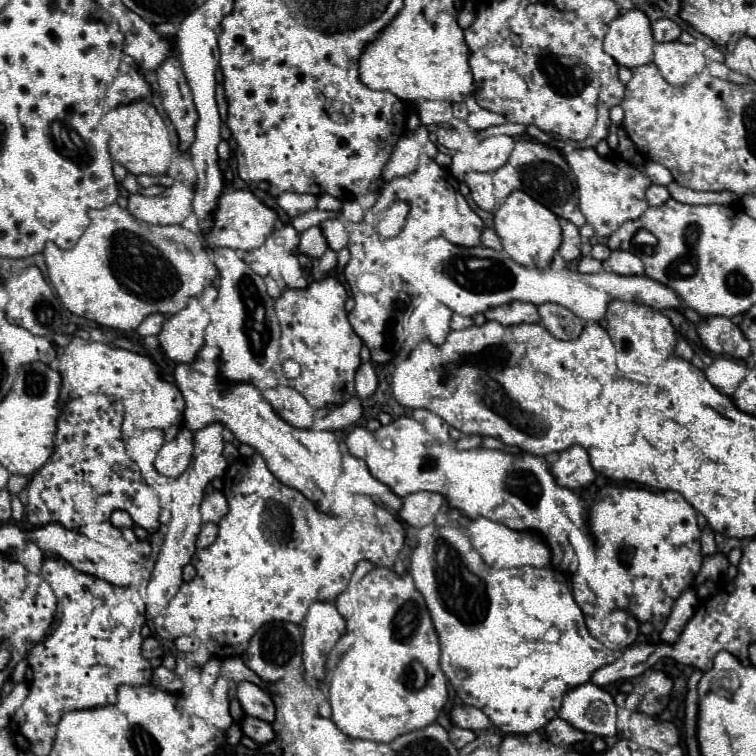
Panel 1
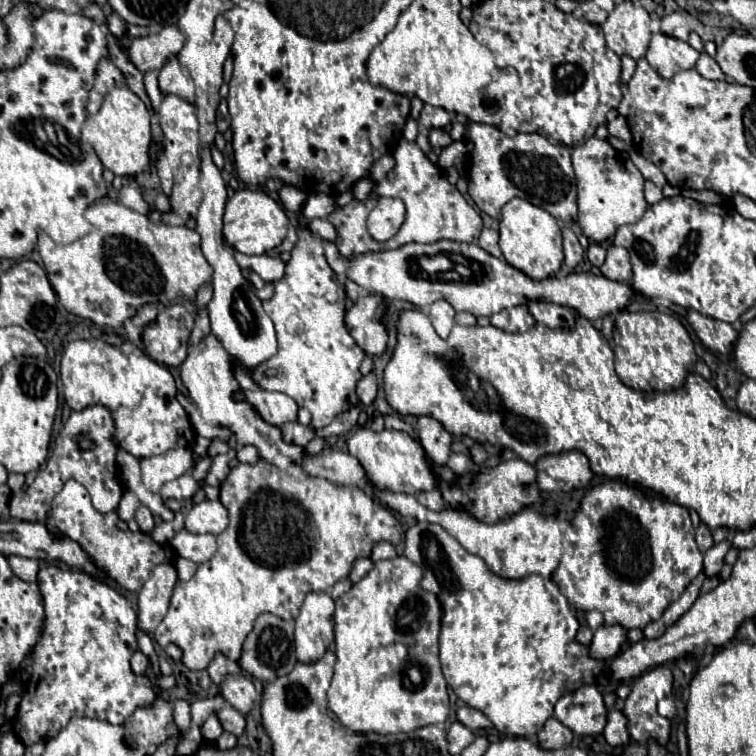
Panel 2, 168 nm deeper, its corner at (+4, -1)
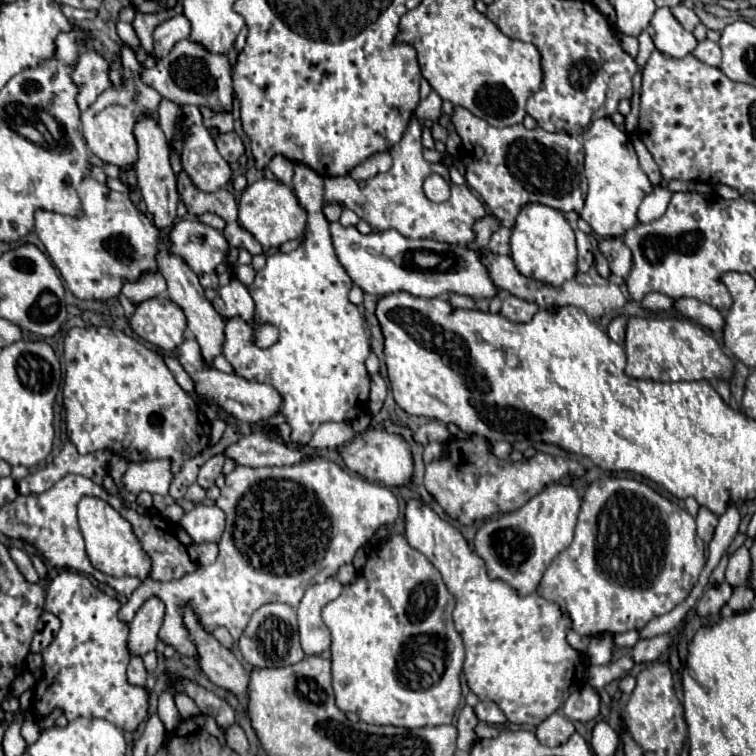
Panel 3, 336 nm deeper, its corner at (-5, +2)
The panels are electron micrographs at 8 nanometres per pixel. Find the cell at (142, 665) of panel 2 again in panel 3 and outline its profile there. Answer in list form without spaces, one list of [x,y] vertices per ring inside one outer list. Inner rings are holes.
[[[132,656],[130,666],[128,666],[128,682],[136,684],[136,686],[144,686],[146,684],[146,668],[140,656]]]

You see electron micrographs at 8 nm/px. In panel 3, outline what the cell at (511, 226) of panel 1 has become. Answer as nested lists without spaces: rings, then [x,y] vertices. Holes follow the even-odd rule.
[[[526,204],[516,216],[510,238],[512,260],[520,274],[552,286],[562,286],[576,274],[576,240],[574,230],[560,210],[544,204]]]

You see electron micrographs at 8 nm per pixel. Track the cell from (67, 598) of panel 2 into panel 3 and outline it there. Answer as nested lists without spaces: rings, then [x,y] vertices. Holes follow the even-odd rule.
[[[58,572],[48,586],[46,592],[46,612],[60,618],[62,628],[54,642],[42,652],[44,666],[42,666],[42,680],[34,688],[34,704],[32,712],[36,718],[44,718],[56,708],[64,712],[68,722],[72,722],[78,716],[94,716],[104,718],[118,728],[126,732],[136,732],[138,724],[148,718],[148,688],[140,688],[134,684],[128,684],[126,668],[130,662],[128,652],[128,624],[118,618],[118,610],[122,608],[122,602],[108,596],[100,588],[96,588],[88,576],[80,572]]]

